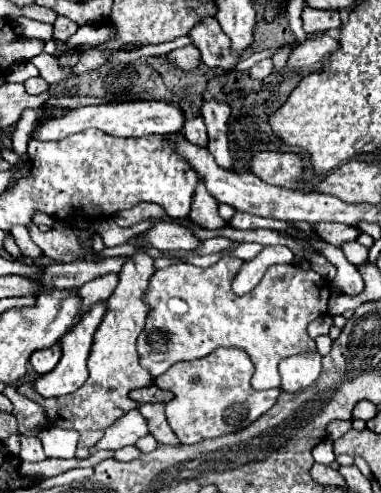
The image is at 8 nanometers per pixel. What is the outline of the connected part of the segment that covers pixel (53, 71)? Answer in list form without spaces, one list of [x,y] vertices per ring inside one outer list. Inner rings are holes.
[[[45,51],[41,55],[37,55],[35,59],[31,59],[31,63],[41,71],[43,79],[47,83],[57,83],[57,81],[61,81],[61,79],[65,79],[65,77],[71,75],[71,69],[69,67],[67,69],[61,69],[59,67],[59,61],[53,55],[45,53]]]

